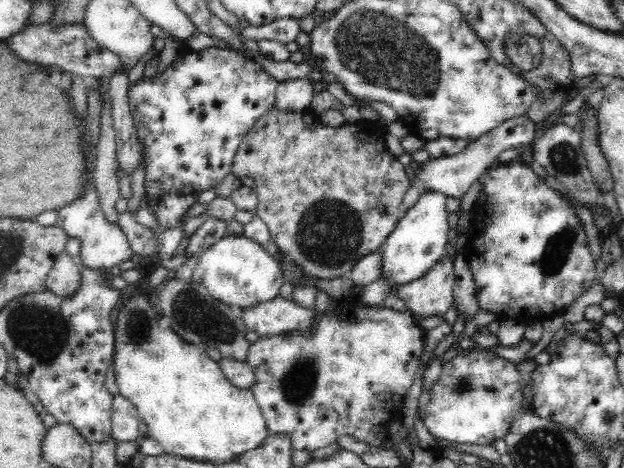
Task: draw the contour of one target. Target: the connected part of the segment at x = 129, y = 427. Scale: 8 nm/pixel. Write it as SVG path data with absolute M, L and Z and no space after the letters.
M121 394L114 396L110 421L116 443L132 442L139 436L140 418L136 406Z

